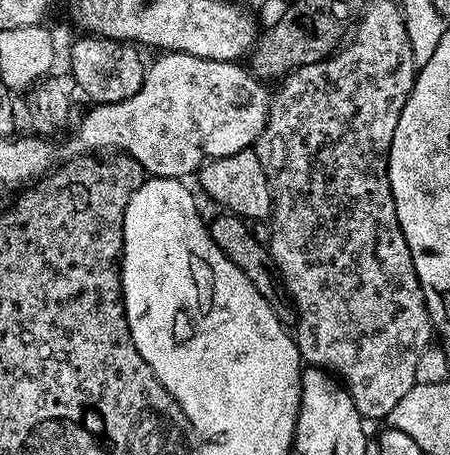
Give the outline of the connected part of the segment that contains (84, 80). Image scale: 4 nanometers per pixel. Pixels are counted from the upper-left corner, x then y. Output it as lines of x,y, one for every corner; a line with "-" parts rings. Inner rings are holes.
84,34
71,47
69,74
80,92
84,91
92,104
125,101
141,89
147,67
139,56
140,48
121,39
103,39
100,35

